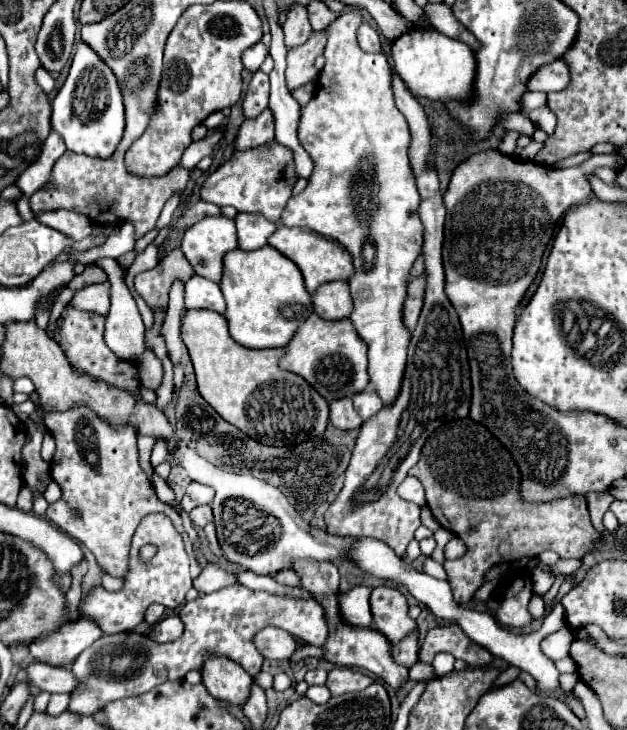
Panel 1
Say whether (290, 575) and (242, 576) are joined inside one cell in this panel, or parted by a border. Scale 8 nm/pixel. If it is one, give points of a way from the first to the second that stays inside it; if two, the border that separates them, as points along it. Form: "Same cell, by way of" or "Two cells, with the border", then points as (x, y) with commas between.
Two cells, with the border (271, 575), (271, 577), (274, 580), (276, 580), (276, 582), (278, 582), (278, 584), (289, 587), (299, 587)

